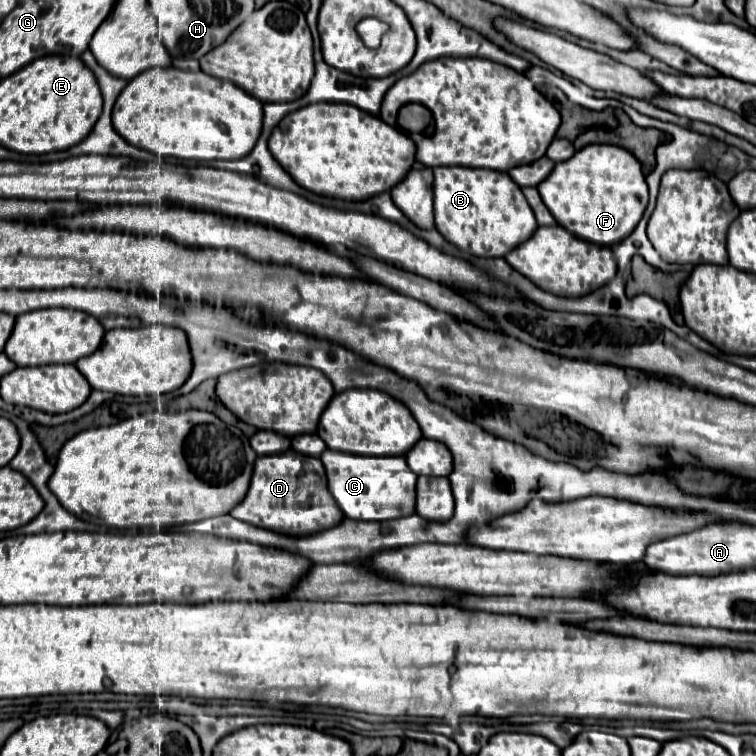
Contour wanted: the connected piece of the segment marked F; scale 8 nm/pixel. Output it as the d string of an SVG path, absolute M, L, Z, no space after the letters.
M586 145L572 159L556 163L538 191L558 225L584 241L608 247L634 231L648 205L648 185L638 159L616 145Z

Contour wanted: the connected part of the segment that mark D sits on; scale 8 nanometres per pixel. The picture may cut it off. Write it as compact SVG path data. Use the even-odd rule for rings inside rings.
M292 449L284 451L284 455L264 455L256 459L248 495L230 511L230 515L256 527L286 535L310 535L334 527L344 519L344 513L336 507L336 501L326 487L326 475L320 459L296 455Z

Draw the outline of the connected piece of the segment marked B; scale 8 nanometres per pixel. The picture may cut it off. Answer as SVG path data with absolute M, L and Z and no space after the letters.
M434 167L436 229L458 249L478 257L504 257L536 231L534 213L508 173L472 167Z

